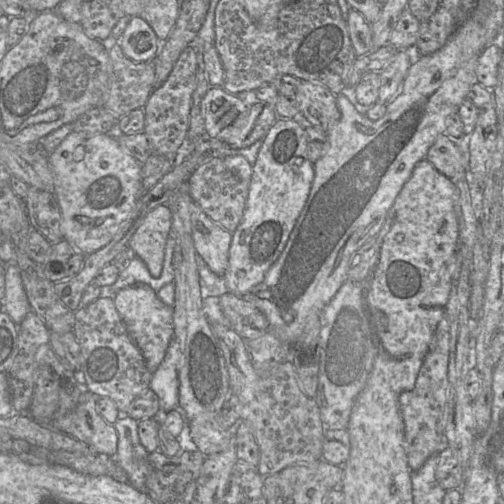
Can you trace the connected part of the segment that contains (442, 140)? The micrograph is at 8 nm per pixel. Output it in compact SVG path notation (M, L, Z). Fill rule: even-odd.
M445 133L437 137L424 159L454 184L465 176L466 157L459 146Z

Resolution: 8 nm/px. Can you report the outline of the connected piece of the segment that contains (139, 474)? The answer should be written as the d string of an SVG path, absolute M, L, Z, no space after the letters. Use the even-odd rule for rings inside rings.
M120 415L114 423L118 435L117 452L111 458L124 470L126 482L138 491L145 492L146 479L153 470L148 460L149 453L141 445L138 437L138 422L127 415Z

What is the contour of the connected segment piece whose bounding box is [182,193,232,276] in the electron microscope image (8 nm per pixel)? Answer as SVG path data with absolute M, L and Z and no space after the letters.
M188 193L182 197L189 204L191 236L197 255L212 272L223 276L229 264L232 232L214 223Z

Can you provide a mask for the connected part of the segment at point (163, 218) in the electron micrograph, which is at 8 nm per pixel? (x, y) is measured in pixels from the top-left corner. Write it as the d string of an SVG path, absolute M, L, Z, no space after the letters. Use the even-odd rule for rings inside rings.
M158 205L146 213L129 240L128 247L132 254L145 263L153 277L158 277L161 273L170 227L169 207Z

